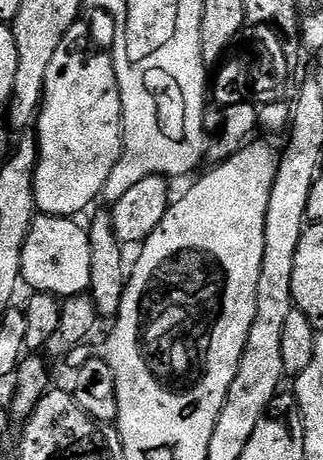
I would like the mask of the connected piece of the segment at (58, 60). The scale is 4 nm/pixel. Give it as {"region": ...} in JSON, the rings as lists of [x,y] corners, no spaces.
{"region":[[[85,21],[75,22],[72,29],[66,33],[64,40],[60,40],[60,48],[56,48],[56,56],[52,56],[52,64],[48,67],[48,76],[44,76],[44,92],[42,93],[42,105],[36,119],[36,137],[38,140],[38,166],[34,169],[34,204],[43,214],[61,214],[63,216],[78,216],[85,206],[90,206],[94,201],[99,201],[104,184],[108,176],[112,176],[112,168],[122,155],[122,101],[118,91],[118,77],[114,71],[114,60],[109,53],[94,47],[90,39],[90,30],[84,24]]]}

